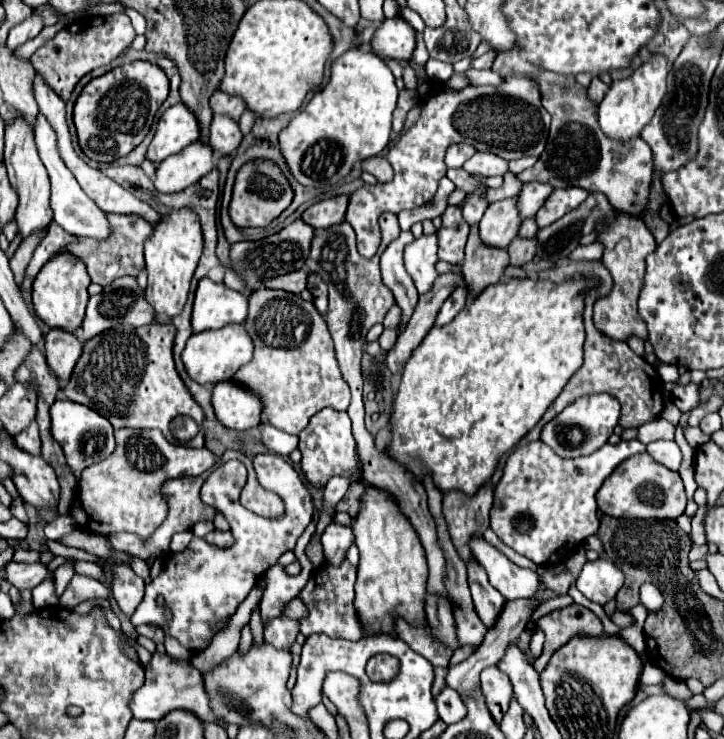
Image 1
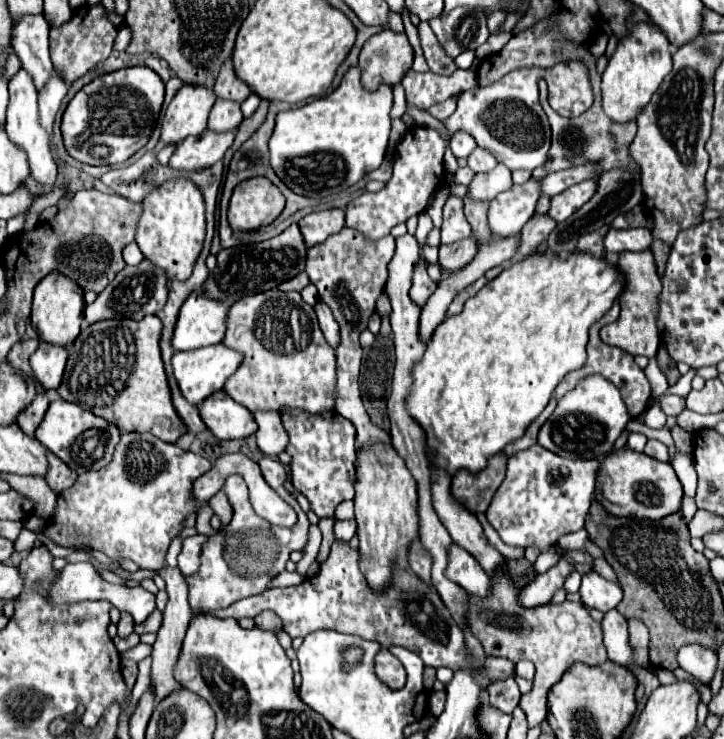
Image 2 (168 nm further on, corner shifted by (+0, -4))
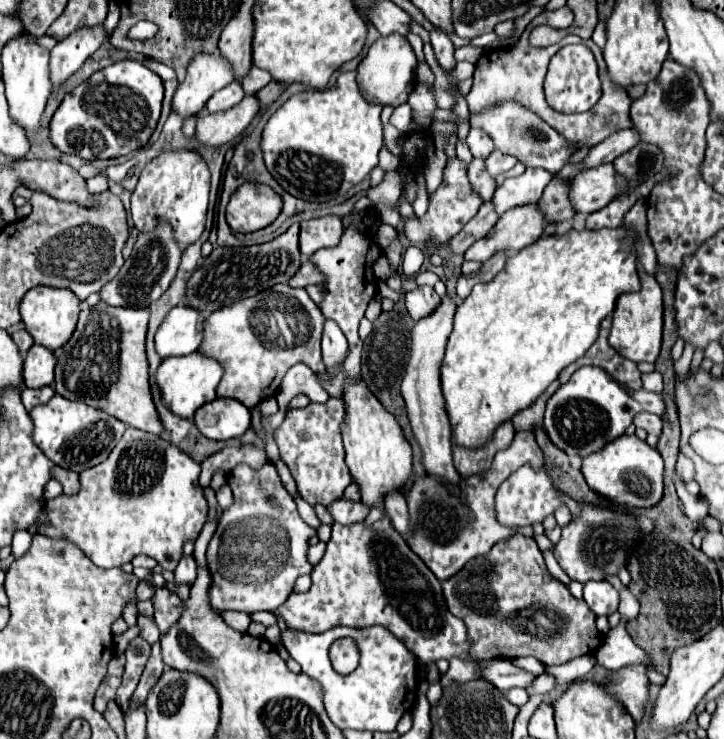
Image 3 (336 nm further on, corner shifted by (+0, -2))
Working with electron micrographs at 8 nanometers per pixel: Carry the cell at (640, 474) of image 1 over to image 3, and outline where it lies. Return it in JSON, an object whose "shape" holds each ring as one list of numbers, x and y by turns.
{"shape":[[635,434,617,436,599,452,583,458,581,472,591,490,619,506,651,508,663,498,663,458,655,448,645,444,645,440,639,440]]}

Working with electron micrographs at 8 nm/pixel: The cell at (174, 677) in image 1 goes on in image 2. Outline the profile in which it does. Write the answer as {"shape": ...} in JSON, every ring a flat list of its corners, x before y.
{"shape":[[163,568,159,570,159,576,165,580,167,584,167,594,169,594,169,602,167,608,163,612,163,624,157,632,157,642,153,644,153,652,151,652,151,682,149,682,149,690,155,696,155,702,161,702,163,698,167,698,173,692,181,692,183,686,175,680,175,666,179,662,179,652,181,652,181,644,183,644,183,636,187,632,187,626,191,622,191,610,187,606,187,584,183,582,183,574,179,568]]}

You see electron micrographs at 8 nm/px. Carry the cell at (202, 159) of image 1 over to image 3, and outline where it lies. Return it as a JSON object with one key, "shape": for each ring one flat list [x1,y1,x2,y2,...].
{"shape":[[245,96,237,106,215,112,215,114,203,114,197,120,197,140,201,144,209,146,221,146,237,138,255,118,259,112,259,100,257,96]]}

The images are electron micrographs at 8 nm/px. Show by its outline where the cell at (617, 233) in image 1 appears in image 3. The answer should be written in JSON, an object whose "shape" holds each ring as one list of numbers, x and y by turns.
{"shape":[[643,268,641,274,641,290,635,294,621,294,613,312,613,328,609,336,609,344,623,358,633,362,655,362,661,350,661,332,663,332,663,294,661,286,655,278,647,276]]}

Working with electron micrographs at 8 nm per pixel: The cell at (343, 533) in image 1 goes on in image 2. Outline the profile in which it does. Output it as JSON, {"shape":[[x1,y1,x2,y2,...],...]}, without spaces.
{"shape":[[345,520,345,522,335,522,335,540,349,542,355,536,355,520]]}

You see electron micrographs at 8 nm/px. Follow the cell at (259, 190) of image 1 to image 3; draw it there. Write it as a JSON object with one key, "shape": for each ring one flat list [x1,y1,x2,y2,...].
{"shape":[[243,184,227,206,227,224,233,232,255,232,269,226,281,212,281,198,265,184]]}

